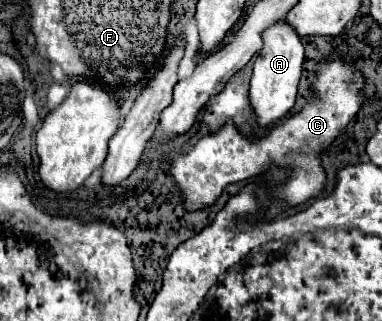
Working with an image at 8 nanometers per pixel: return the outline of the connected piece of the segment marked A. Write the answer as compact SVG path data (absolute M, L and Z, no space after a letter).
M278 20L270 28L266 28L262 32L262 40L264 40L264 46L252 66L254 72L252 72L252 82L250 82L250 102L258 116L258 124L268 126L284 118L288 110L294 106L296 88L302 76L304 46L296 30L292 30L292 26L284 20Z

